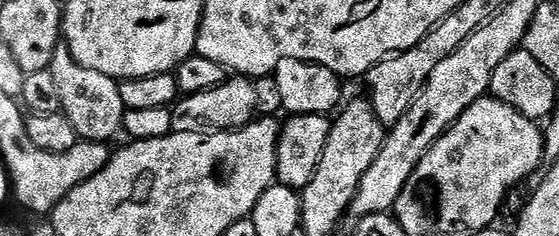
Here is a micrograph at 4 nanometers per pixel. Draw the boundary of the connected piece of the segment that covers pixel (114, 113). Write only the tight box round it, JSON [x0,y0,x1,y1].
[50,46,126,142]

